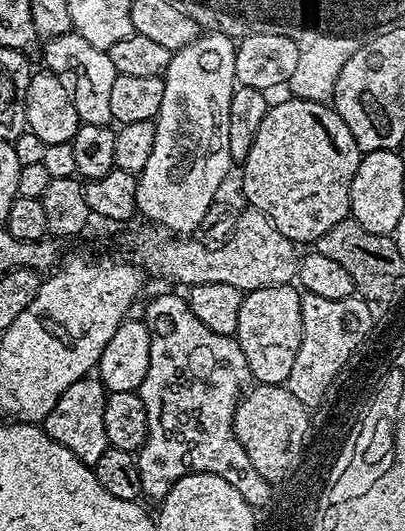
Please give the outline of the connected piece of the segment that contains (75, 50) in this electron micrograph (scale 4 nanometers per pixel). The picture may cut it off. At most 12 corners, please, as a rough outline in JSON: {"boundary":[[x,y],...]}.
{"boundary":[[75,31],[47,38],[49,70],[72,72],[72,102],[86,125],[112,125],[107,49]]}

